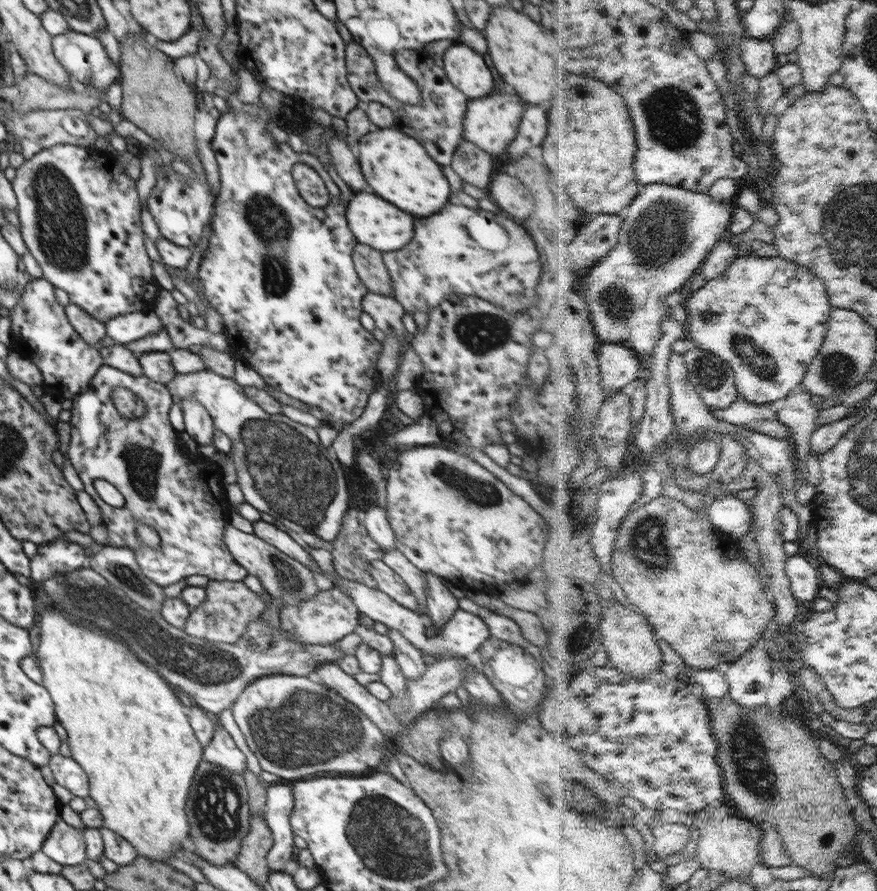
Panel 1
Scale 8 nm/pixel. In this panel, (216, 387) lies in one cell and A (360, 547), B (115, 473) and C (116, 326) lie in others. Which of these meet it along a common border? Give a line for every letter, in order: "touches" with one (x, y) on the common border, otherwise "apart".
A: touches (340, 526)
B: touches (169, 391)
C: apart

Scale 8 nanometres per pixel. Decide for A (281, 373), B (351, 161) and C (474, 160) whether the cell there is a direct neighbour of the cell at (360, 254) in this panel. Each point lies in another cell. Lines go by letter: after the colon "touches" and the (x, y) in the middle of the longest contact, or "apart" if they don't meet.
A: touches (355, 269)
B: apart
C: apart

